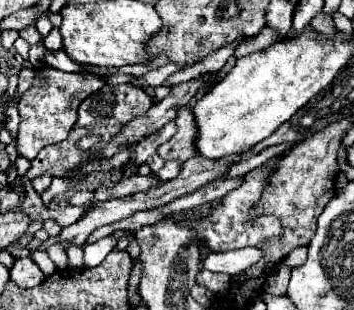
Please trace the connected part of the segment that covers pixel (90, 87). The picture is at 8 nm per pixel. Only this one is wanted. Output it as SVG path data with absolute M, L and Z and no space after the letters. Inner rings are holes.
M41 66L35 70L33 86L23 94L19 102L19 134L17 134L17 152L29 160L37 156L37 152L49 144L57 144L65 140L71 126L77 120L79 104L107 82L95 74L81 74L81 72L61 72L51 66Z

